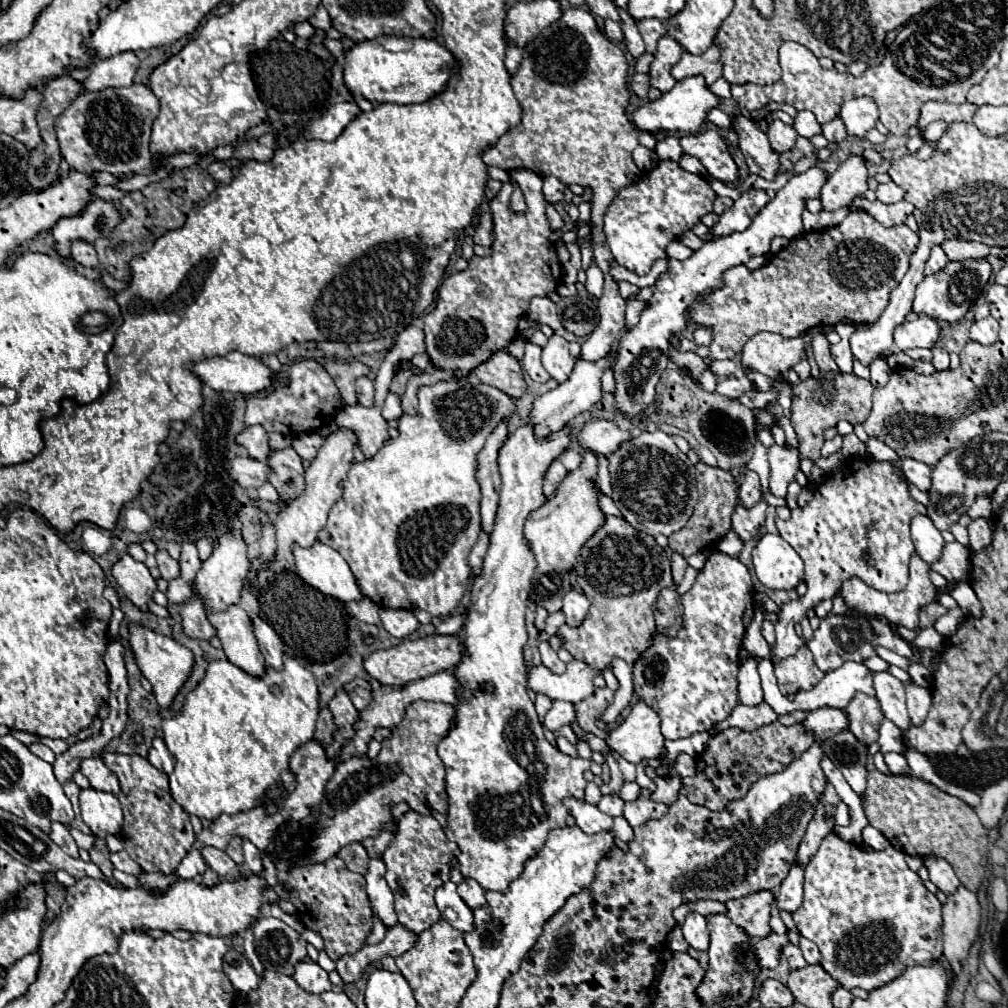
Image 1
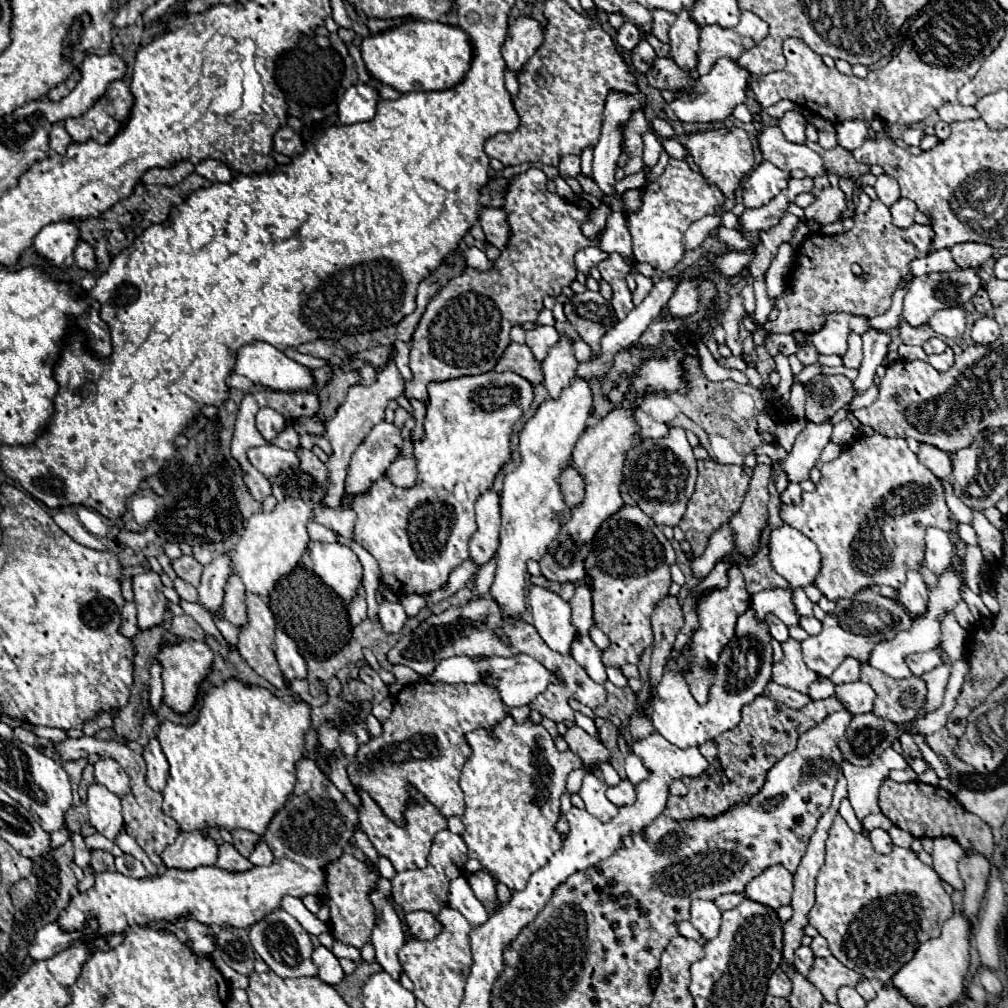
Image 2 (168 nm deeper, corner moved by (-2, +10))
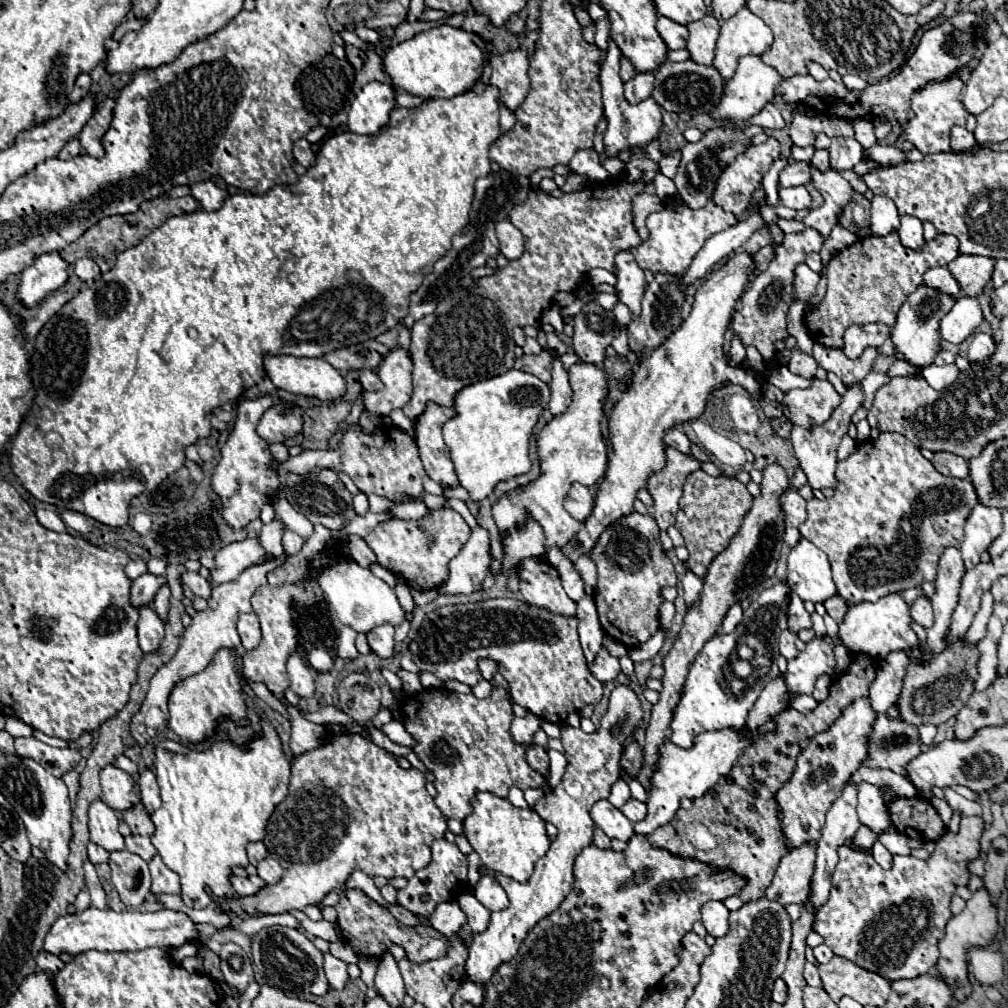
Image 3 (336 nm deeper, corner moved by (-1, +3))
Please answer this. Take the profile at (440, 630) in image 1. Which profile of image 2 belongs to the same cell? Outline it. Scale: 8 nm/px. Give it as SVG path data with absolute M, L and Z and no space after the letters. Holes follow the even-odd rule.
M491 558L487 564L483 564L479 570L477 570L477 582L475 582L475 596L473 598L479 598L479 596L485 596L493 584L493 576L495 576L495 566L497 566L497 558Z

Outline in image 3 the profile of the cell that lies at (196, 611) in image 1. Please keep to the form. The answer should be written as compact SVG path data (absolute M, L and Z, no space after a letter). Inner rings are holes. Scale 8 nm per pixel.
M244 539L222 547L216 555L216 565L210 569L210 585L218 587L224 581L238 577L246 567L264 561L264 549L258 545L258 539Z

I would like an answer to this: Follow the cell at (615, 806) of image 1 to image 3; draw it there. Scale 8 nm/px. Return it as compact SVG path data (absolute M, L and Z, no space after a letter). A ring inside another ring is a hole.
M628 799L620 811L630 819L630 821L642 821L646 817L646 805L638 799Z

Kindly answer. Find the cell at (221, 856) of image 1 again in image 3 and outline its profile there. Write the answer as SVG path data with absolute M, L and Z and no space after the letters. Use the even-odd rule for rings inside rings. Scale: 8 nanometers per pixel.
M232 875L232 877L230 877L230 883L232 883L232 889L234 889L238 895L252 895L252 893L256 893L260 887L264 887L264 881L262 881L258 875L248 875L248 877Z

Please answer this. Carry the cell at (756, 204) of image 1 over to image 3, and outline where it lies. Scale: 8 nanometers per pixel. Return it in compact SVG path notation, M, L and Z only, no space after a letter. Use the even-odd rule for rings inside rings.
M798 161L798 163L786 165L786 167L780 171L780 177L778 177L778 189L806 185L808 181L810 181L810 167L808 167L806 161Z

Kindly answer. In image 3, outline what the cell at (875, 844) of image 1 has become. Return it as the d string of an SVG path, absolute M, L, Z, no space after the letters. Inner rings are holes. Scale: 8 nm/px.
M880 841L874 843L874 847L870 849L870 853L872 853L872 857L876 859L876 863L878 863L882 869L890 869L890 867L892 867L892 853L890 853Z

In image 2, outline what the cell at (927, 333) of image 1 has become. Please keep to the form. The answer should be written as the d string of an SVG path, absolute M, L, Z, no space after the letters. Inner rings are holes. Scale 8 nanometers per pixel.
M957 306L957 308L945 308L939 310L931 316L929 326L947 338L961 338L961 334L965 332L967 320L965 320L965 308Z

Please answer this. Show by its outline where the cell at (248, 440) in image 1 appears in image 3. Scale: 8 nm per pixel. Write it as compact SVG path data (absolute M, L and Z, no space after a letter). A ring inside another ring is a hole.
M290 403L272 405L258 423L258 435L266 443L276 443L276 441L284 443L294 435L298 435L300 431L302 431L300 409L296 407L296 415L294 415L294 405Z

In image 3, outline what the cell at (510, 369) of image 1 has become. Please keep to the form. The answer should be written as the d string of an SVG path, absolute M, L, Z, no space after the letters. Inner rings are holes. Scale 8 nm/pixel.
M542 351L540 355L522 355L514 361L514 367L520 371L526 371L544 383L550 383L550 371L552 371L552 355L548 351Z

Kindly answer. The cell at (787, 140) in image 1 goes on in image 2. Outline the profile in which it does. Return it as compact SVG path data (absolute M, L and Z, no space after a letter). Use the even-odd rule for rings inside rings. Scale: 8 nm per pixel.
M785 112L785 116L779 120L779 128L783 130L785 138L795 142L795 144L803 144L805 142L805 116L799 112Z

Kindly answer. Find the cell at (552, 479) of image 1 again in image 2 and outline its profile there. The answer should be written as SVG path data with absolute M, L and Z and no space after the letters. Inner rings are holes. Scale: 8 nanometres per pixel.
M567 468L567 472L563 472L561 488L563 488L563 494L565 494L565 500L567 500L569 508L575 508L575 506L579 506L583 502L585 480L575 468Z

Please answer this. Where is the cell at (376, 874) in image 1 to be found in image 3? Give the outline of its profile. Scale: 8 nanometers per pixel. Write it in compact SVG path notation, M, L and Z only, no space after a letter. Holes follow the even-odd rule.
M384 951L382 957L380 957L380 965L378 965L378 971L376 971L376 979L374 979L374 985L378 989L378 993L392 1005L392 1007L398 1007L406 995L406 989L404 989L404 981L402 981L402 975L398 971L398 965L396 965L396 959L392 957L390 951Z

